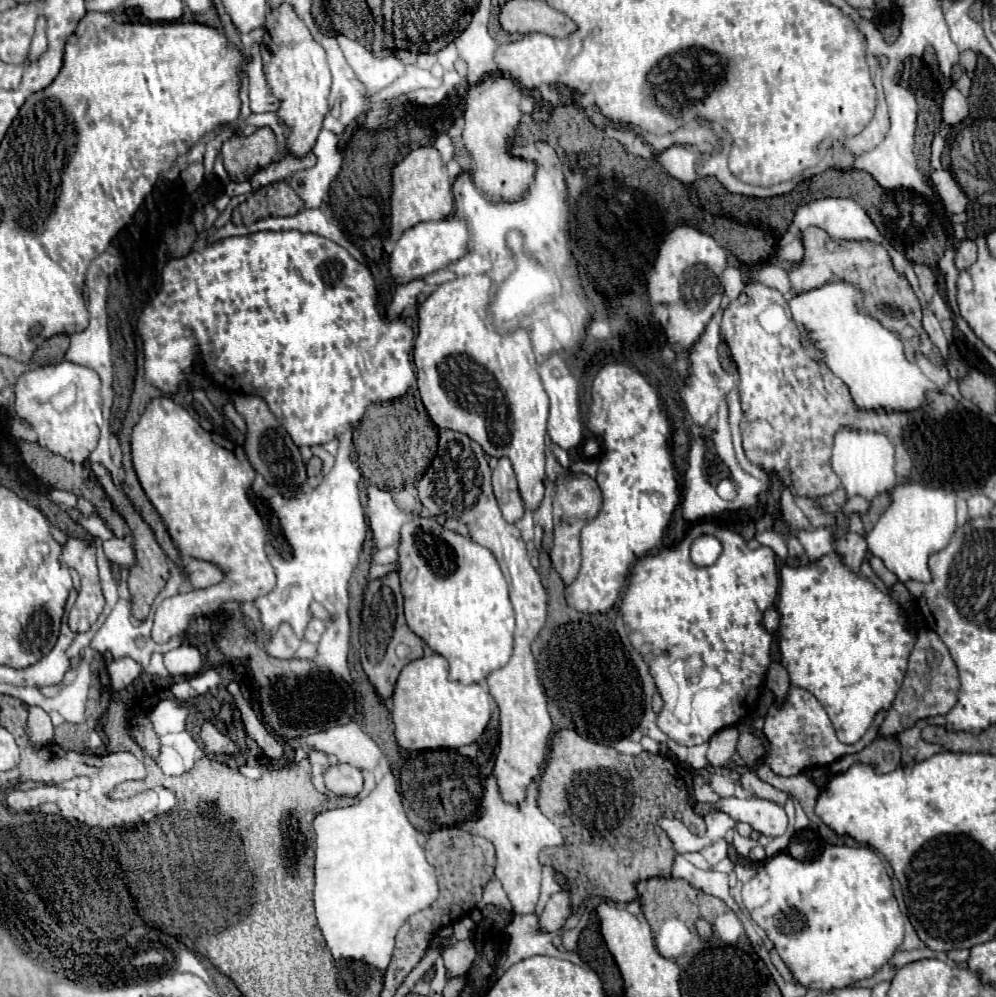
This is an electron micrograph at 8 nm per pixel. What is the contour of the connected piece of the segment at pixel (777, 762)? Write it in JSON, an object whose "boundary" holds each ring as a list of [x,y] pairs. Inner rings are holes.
{"boundary":[[[792,686],[784,704],[778,708],[776,704],[770,706],[768,714],[766,714],[766,724],[764,724],[764,736],[768,740],[768,754],[764,758],[766,764],[770,764],[770,768],[780,774],[780,776],[794,776],[806,768],[814,768],[814,766],[826,766],[832,764],[834,760],[846,756],[846,754],[854,754],[860,752],[864,746],[868,746],[874,738],[878,738],[880,734],[880,724],[884,722],[886,712],[878,712],[872,728],[866,730],[866,734],[854,742],[854,744],[842,744],[836,738],[834,726],[826,714],[826,710],[822,708],[822,704],[804,688],[796,688]]]}

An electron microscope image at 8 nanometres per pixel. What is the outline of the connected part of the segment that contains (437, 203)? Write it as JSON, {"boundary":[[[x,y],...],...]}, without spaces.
{"boundary":[[[422,146],[412,150],[392,174],[392,230],[390,238],[398,240],[404,230],[426,222],[426,220],[444,220],[454,212],[454,196],[452,196],[452,182],[446,172],[446,164],[442,162],[440,152],[434,146]]]}

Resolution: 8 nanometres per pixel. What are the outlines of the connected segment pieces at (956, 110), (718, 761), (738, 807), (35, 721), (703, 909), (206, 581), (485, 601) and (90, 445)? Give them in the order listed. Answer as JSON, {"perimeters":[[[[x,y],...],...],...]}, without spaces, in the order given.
{"perimeters":[[[[948,88],[944,92],[944,100],[942,100],[942,120],[946,124],[958,124],[966,116],[968,116],[966,98],[956,88]]],[[[730,726],[730,728],[724,728],[722,732],[714,734],[712,740],[710,740],[710,748],[708,748],[708,762],[714,766],[714,768],[728,768],[728,764],[732,762],[732,744],[738,744],[738,728],[736,726]]],[[[718,798],[716,810],[728,814],[736,822],[748,822],[754,830],[766,836],[780,836],[786,832],[788,816],[780,804],[762,798]]],[[[30,706],[30,738],[36,746],[44,746],[54,740],[52,720],[48,712],[44,712],[38,706]]],[[[652,878],[652,880],[644,880],[638,884],[638,894],[642,898],[642,912],[648,920],[648,924],[652,926],[652,930],[656,932],[660,928],[660,924],[664,920],[670,920],[670,918],[678,918],[682,922],[686,922],[686,926],[690,930],[694,930],[694,922],[698,918],[704,918],[704,920],[710,920],[714,922],[716,916],[728,912],[728,906],[710,896],[710,894],[704,894],[702,890],[686,884],[686,880],[680,880],[680,878]]],[[[190,560],[188,564],[182,566],[182,572],[194,590],[208,588],[222,580],[222,572],[214,564],[204,562],[204,560]]],[[[414,518],[402,526],[398,564],[406,622],[416,636],[450,662],[452,680],[460,680],[462,684],[482,682],[490,672],[502,668],[510,660],[514,642],[514,610],[508,598],[508,584],[488,548],[482,548],[472,538],[446,530],[432,518]]],[[[60,362],[42,368],[34,368],[18,376],[14,384],[16,414],[26,420],[38,434],[38,444],[54,454],[64,456],[74,464],[88,460],[90,452],[98,444],[100,428],[96,424],[96,412],[102,410],[100,378],[92,368]]]]}

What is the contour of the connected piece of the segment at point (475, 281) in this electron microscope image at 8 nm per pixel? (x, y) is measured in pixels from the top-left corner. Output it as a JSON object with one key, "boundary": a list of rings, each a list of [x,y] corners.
{"boundary":[[[480,274],[480,276],[460,276],[456,280],[450,280],[450,282],[444,282],[440,284],[418,308],[418,336],[416,336],[416,342],[414,342],[414,364],[416,364],[416,370],[418,370],[418,388],[420,388],[420,396],[422,396],[422,402],[432,418],[432,422],[438,426],[438,428],[450,428],[450,430],[458,430],[458,432],[464,432],[468,434],[472,440],[476,440],[482,450],[488,454],[488,456],[494,456],[494,458],[510,458],[512,462],[512,468],[516,472],[516,478],[518,478],[518,488],[520,488],[520,496],[522,496],[522,502],[524,502],[524,508],[526,510],[536,510],[544,498],[544,438],[546,438],[546,392],[542,388],[542,382],[540,382],[540,376],[538,376],[538,364],[536,364],[536,358],[534,358],[534,352],[532,352],[532,342],[530,342],[530,336],[526,330],[516,330],[514,334],[498,334],[490,324],[488,324],[488,302],[490,302],[490,286],[492,286],[492,280],[486,276],[486,274]]]}

